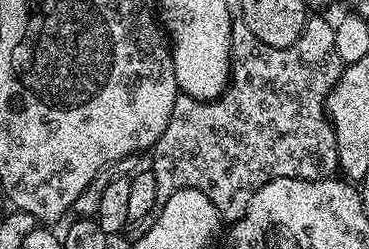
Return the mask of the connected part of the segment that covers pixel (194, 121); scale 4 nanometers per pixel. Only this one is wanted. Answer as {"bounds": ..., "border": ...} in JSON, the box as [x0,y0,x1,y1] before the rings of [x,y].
{"bounds":[152,16,343,223],"border":[[[307,16],[304,31],[300,35],[300,39],[296,39],[296,43],[292,43],[292,47],[268,47],[268,43],[260,43],[260,39],[256,39],[256,35],[252,35],[252,31],[248,31],[248,27],[242,20],[235,20],[232,24],[232,39],[230,40],[230,84],[212,101],[198,101],[194,97],[178,96],[176,103],[172,103],[172,115],[168,119],[168,127],[164,127],[164,135],[160,135],[160,139],[154,145],[152,168],[156,175],[156,206],[161,207],[176,191],[195,189],[208,195],[208,199],[212,199],[219,218],[223,222],[233,223],[246,214],[248,203],[252,203],[252,195],[256,195],[256,191],[260,191],[260,187],[264,187],[264,183],[268,183],[272,179],[295,177],[309,181],[322,181],[326,177],[335,176],[339,172],[338,148],[336,147],[334,126],[330,124],[326,112],[326,96],[334,89],[343,68],[340,55],[336,51],[334,27],[329,20],[326,22],[322,17]]]}

